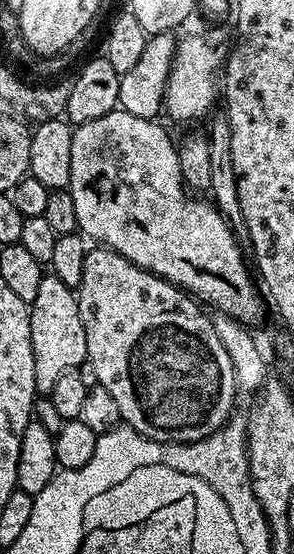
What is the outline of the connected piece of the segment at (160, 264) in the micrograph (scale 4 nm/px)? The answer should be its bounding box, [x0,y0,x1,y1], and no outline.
[68,108,263,328]

